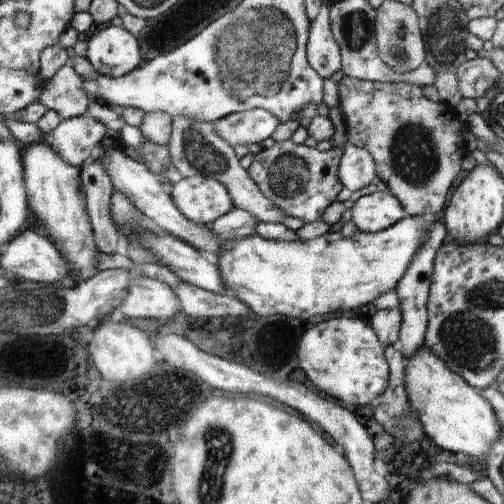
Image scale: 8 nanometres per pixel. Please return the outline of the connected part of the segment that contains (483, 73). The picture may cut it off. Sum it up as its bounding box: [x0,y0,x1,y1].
[455,58,501,99]

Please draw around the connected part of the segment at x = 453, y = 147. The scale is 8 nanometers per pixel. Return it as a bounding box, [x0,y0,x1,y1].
[337,76,466,216]

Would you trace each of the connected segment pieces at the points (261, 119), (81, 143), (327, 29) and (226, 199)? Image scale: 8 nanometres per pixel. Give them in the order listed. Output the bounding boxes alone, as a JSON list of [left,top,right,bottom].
[[214,108,281,147],[50,114,107,168],[308,7,341,80],[169,174,235,225]]

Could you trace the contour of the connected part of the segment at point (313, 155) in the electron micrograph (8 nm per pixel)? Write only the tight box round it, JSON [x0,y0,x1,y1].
[247,139,342,223]

